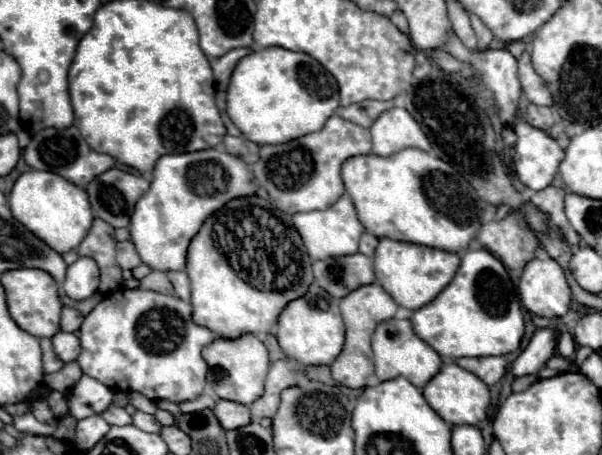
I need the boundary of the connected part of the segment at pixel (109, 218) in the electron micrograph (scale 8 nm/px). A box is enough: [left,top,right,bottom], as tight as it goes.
[87,167,151,227]

